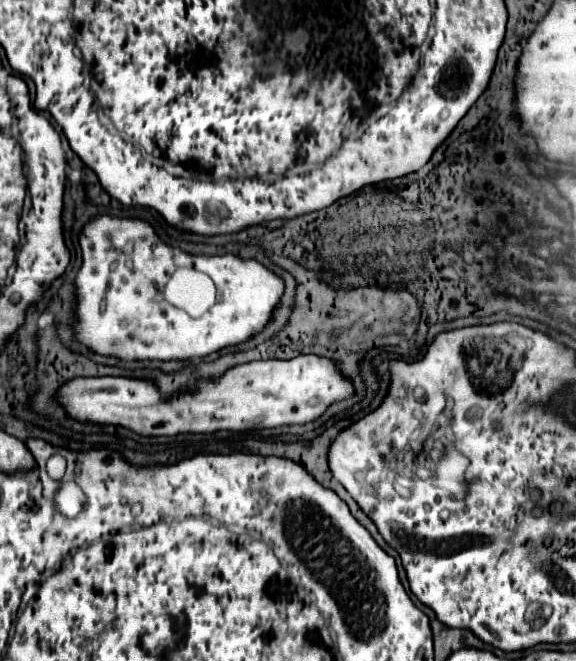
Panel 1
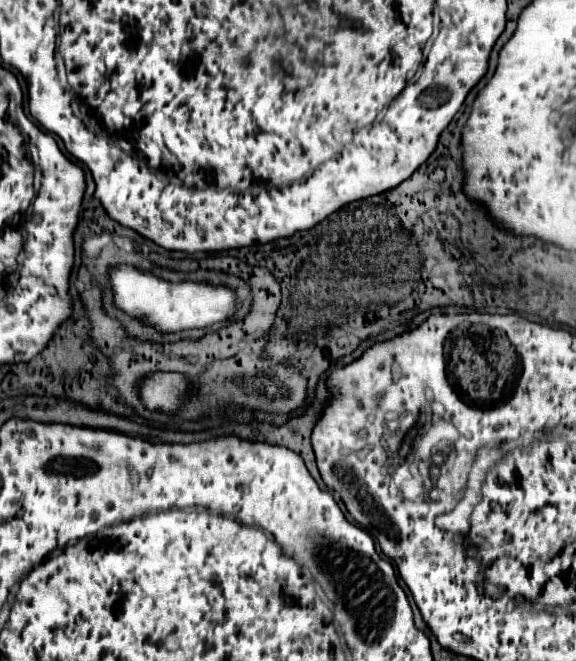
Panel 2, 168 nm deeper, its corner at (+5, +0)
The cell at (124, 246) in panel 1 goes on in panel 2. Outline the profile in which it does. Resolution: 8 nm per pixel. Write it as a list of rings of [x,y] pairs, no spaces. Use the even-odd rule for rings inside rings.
[[[117,266],[111,270],[111,284],[115,292],[115,304],[137,316],[145,318],[149,324],[157,326],[161,332],[179,332],[187,328],[205,328],[215,322],[225,322],[235,312],[235,292],[231,288],[213,288],[207,284],[181,282],[169,284],[153,274],[139,272],[133,266]]]

